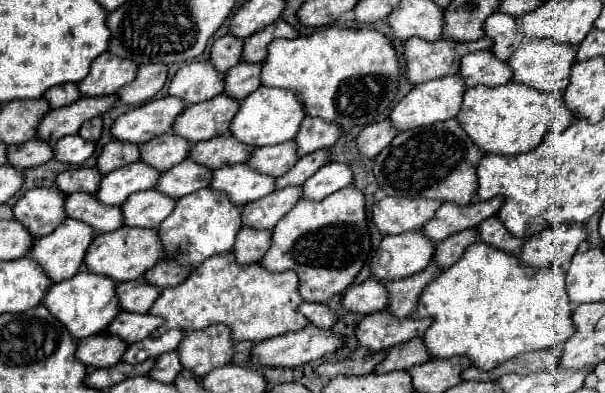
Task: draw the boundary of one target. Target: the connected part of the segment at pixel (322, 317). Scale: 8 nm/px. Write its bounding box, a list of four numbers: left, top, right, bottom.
[300,303,338,329]

